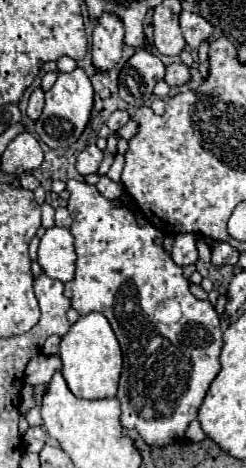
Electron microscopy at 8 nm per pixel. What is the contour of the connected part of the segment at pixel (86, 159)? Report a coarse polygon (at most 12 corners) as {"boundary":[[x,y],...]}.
{"boundary":[[88,145],[76,157],[80,175],[96,173],[102,163],[102,151]]}

